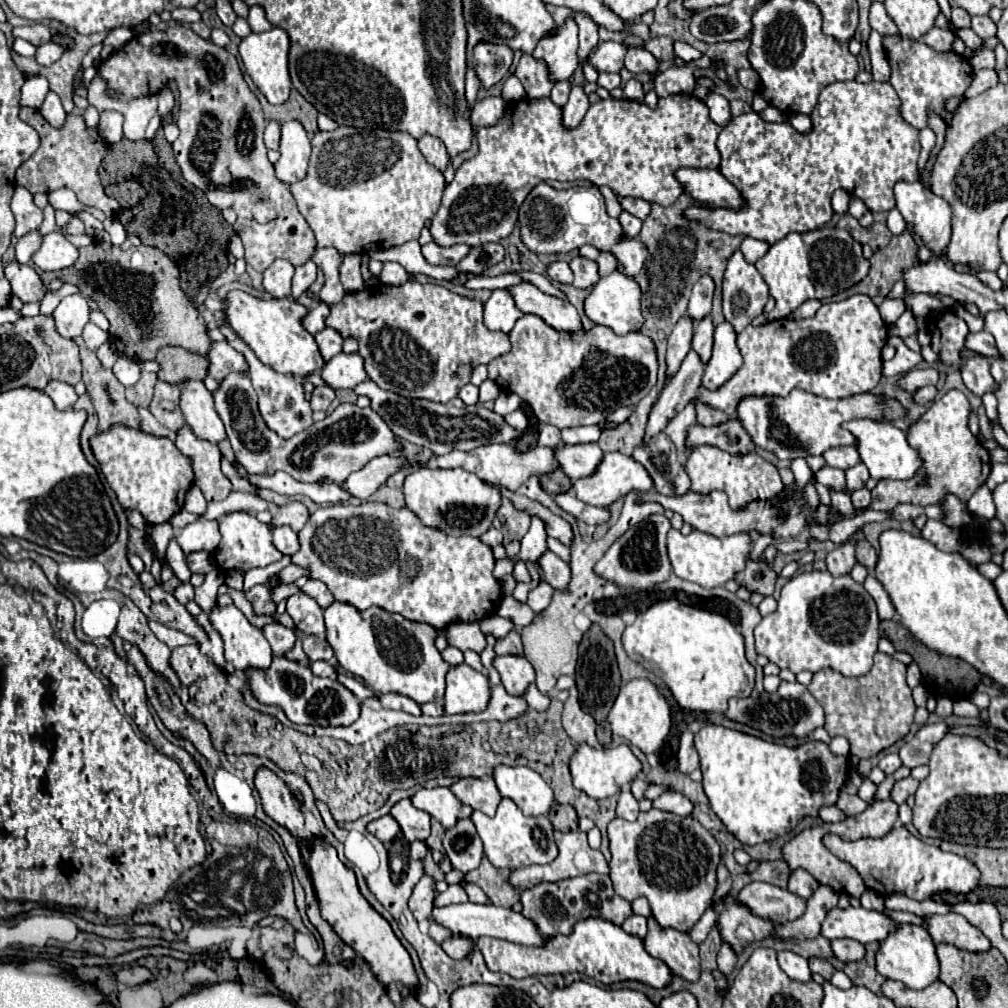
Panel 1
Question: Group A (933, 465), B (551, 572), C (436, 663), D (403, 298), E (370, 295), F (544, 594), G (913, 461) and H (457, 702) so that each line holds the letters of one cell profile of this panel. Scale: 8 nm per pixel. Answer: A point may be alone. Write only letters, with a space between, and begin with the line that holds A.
A
B
C
D E
F
G
H

